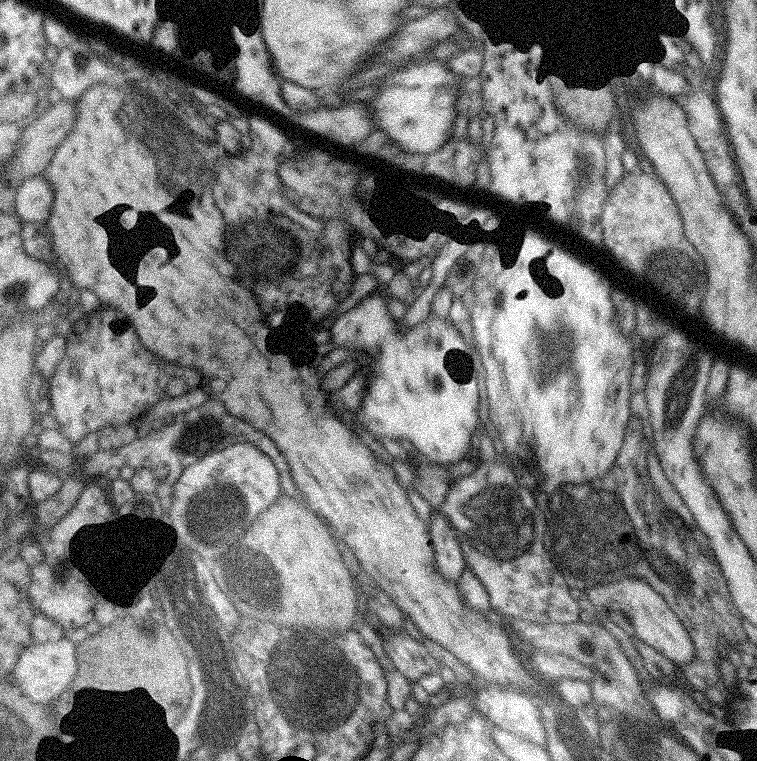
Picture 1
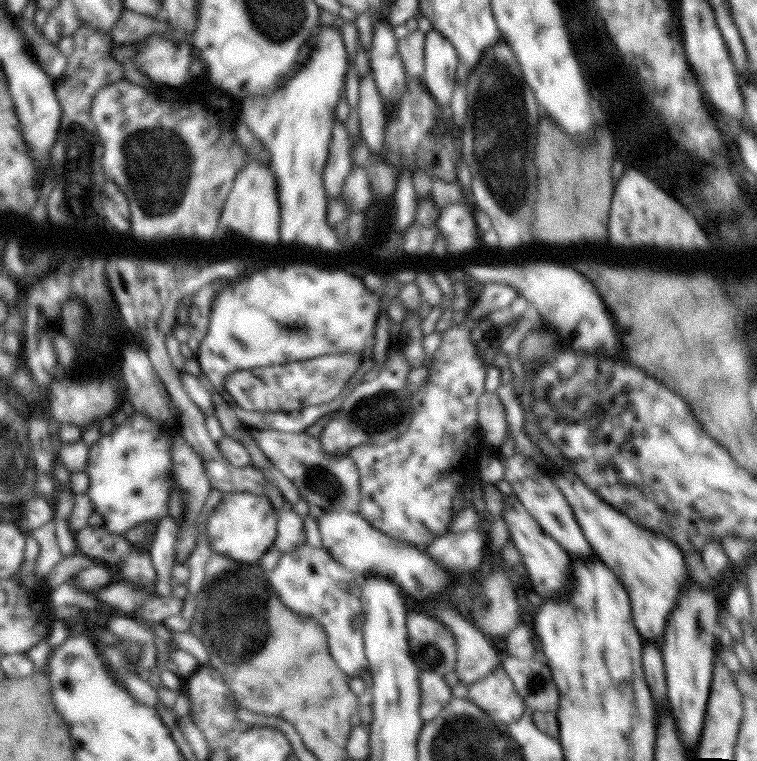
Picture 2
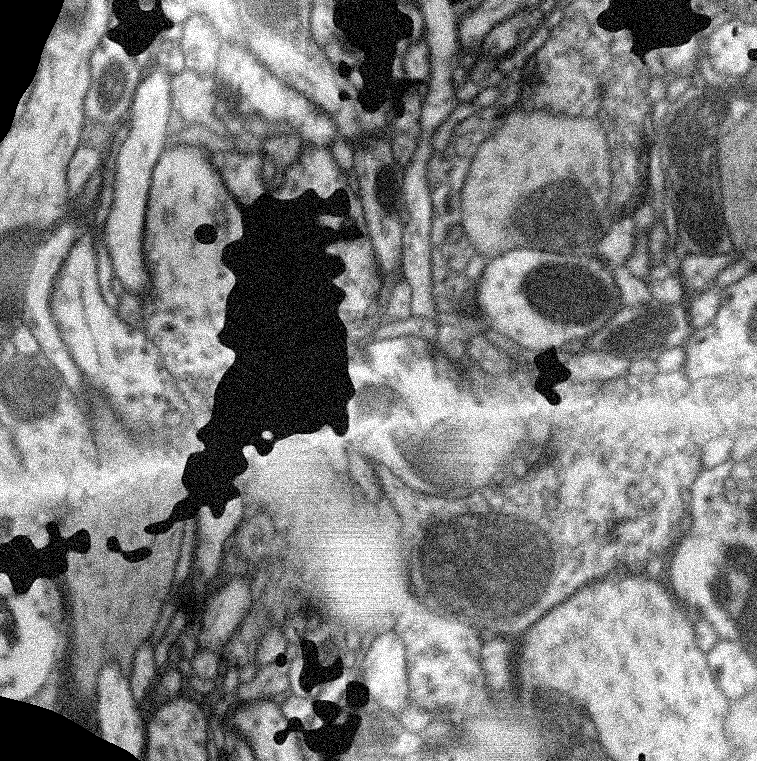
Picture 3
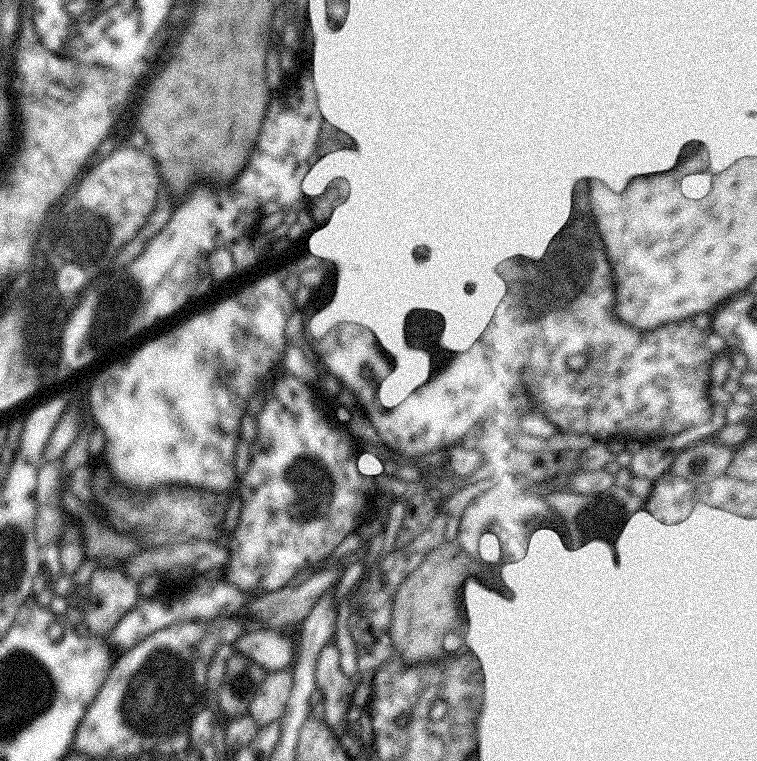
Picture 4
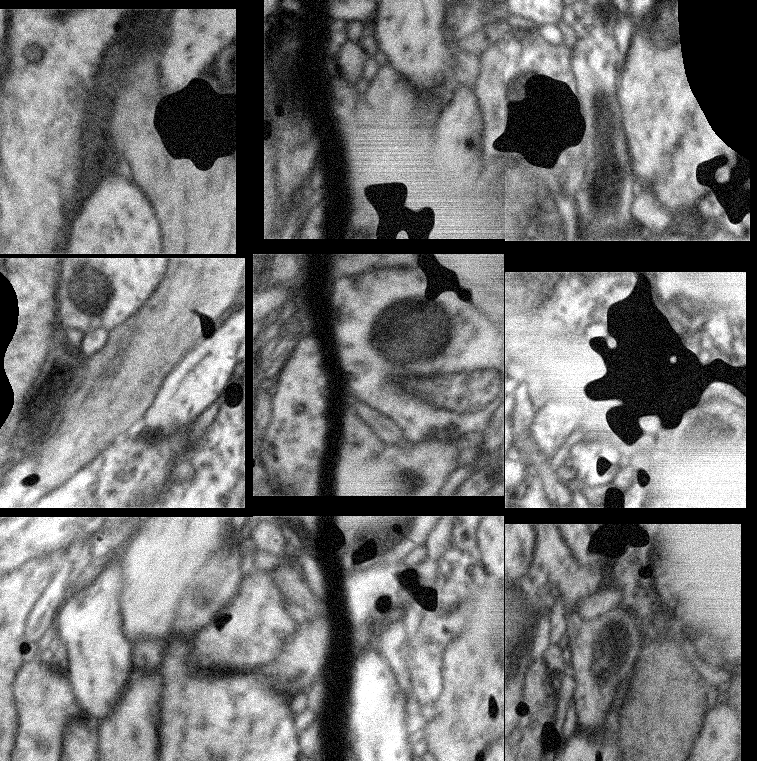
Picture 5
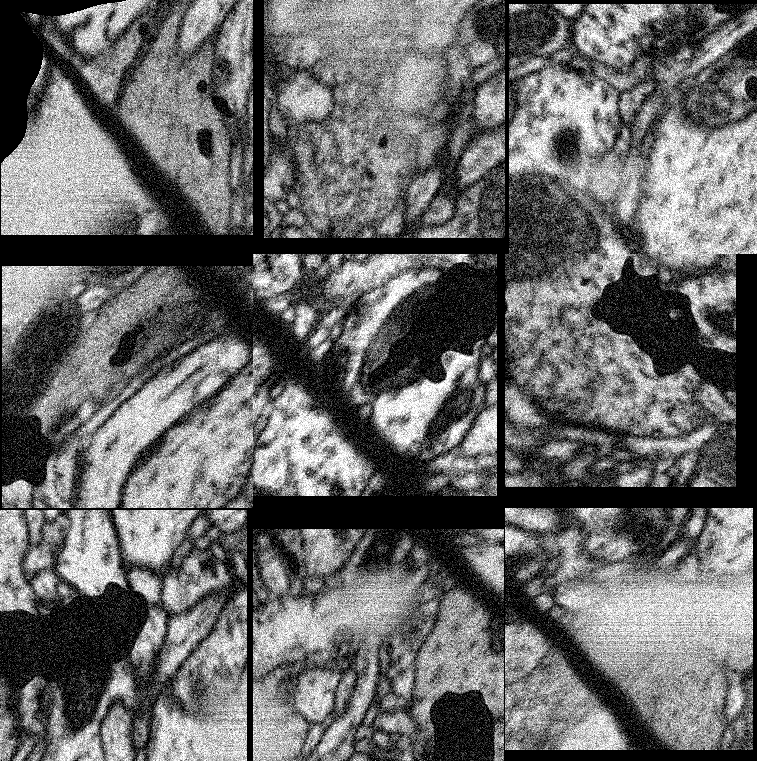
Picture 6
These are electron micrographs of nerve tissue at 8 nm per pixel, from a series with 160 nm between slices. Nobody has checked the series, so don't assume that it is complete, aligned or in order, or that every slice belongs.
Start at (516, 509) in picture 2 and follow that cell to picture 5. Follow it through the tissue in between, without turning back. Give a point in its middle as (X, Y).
(251, 630)

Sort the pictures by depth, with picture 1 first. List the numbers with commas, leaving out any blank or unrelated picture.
1, 4, 3, 6, 5, 2

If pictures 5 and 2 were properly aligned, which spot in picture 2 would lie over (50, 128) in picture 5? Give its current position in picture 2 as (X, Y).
(668, 109)

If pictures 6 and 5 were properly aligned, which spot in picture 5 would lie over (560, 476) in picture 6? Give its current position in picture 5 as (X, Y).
(573, 468)

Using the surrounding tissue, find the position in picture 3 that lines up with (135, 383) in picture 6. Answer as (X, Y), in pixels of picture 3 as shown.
(108, 290)

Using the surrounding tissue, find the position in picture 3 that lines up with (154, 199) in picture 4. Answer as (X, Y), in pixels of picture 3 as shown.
(91, 462)

